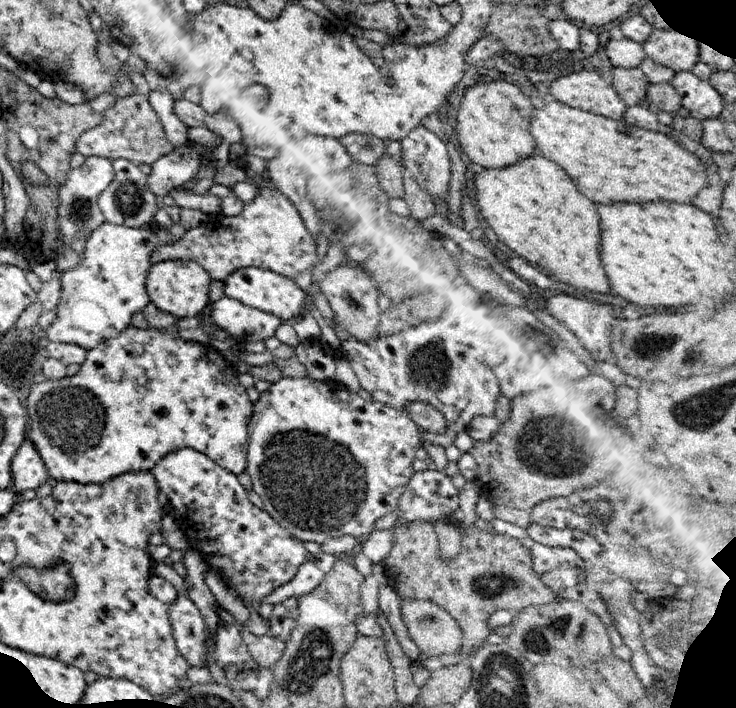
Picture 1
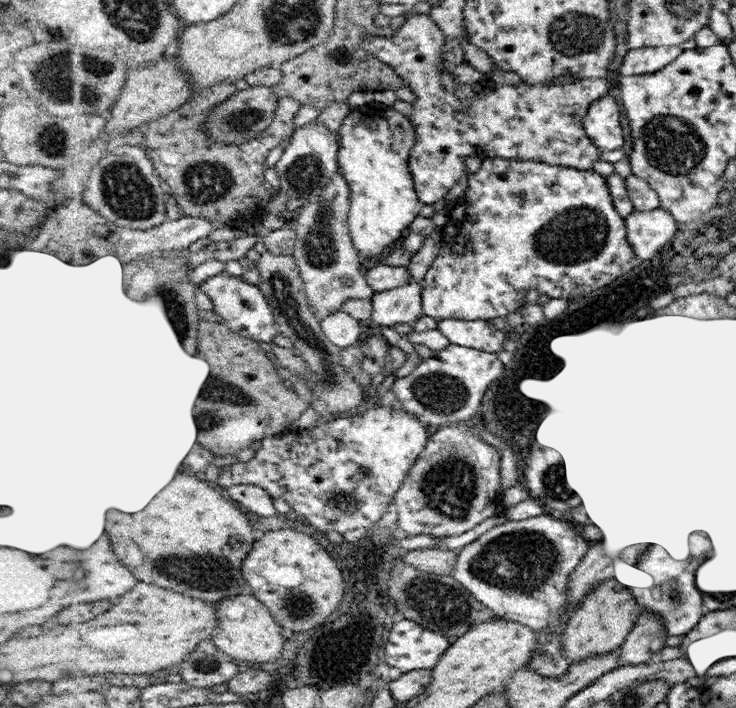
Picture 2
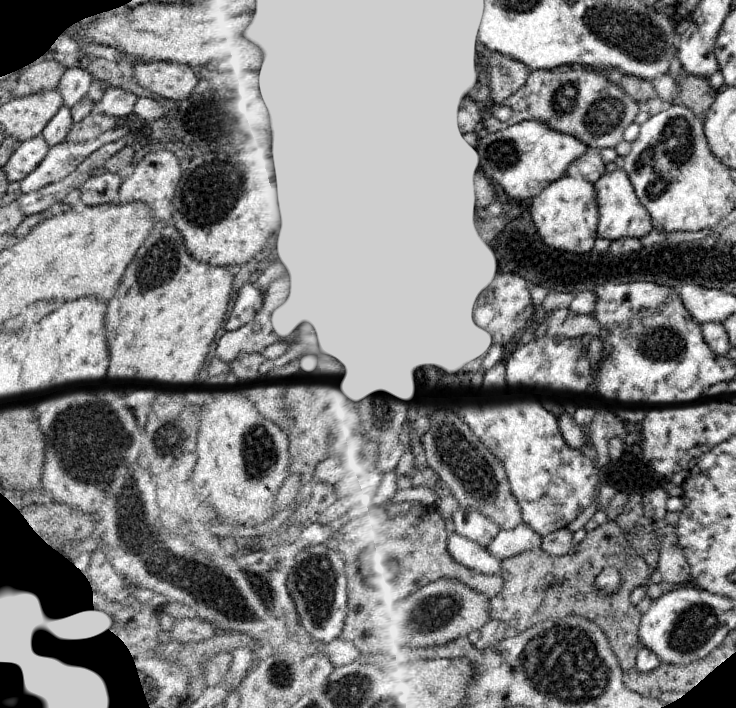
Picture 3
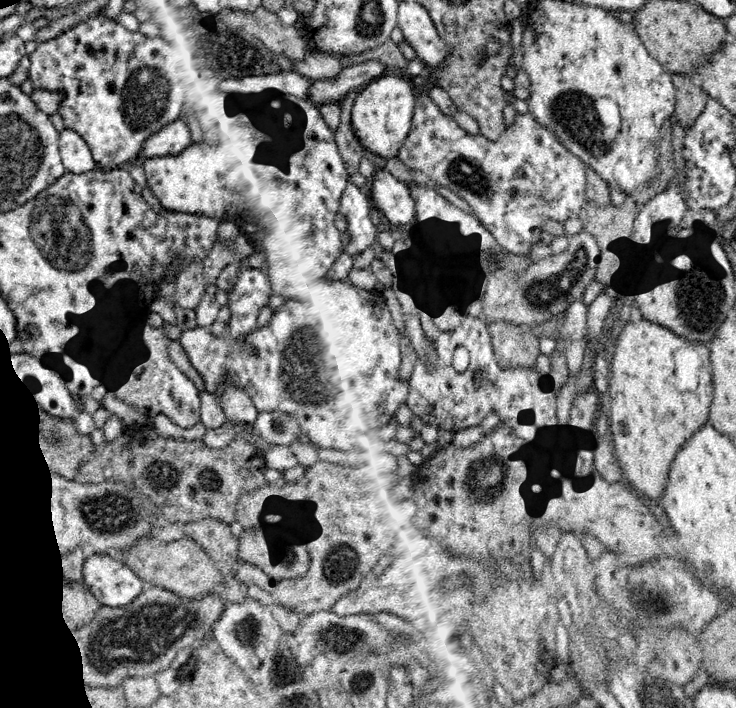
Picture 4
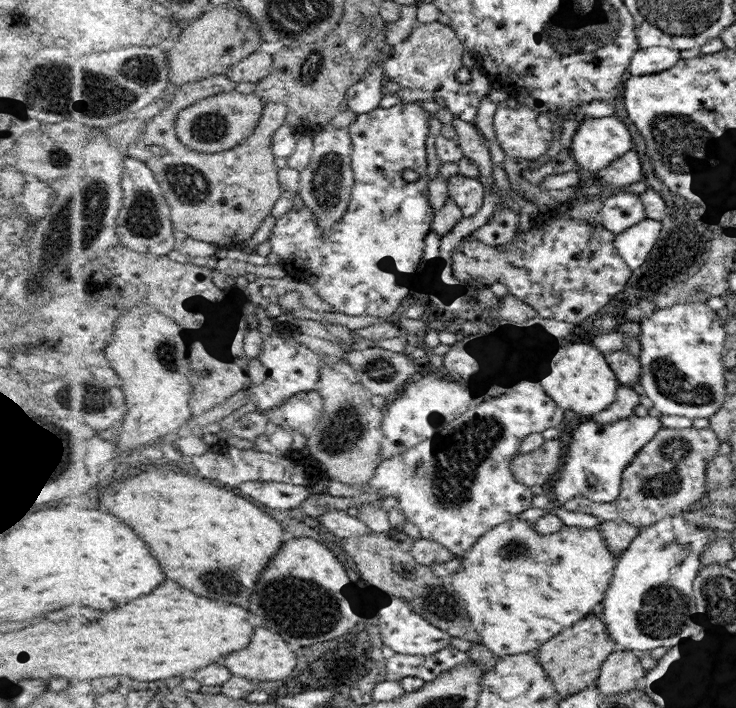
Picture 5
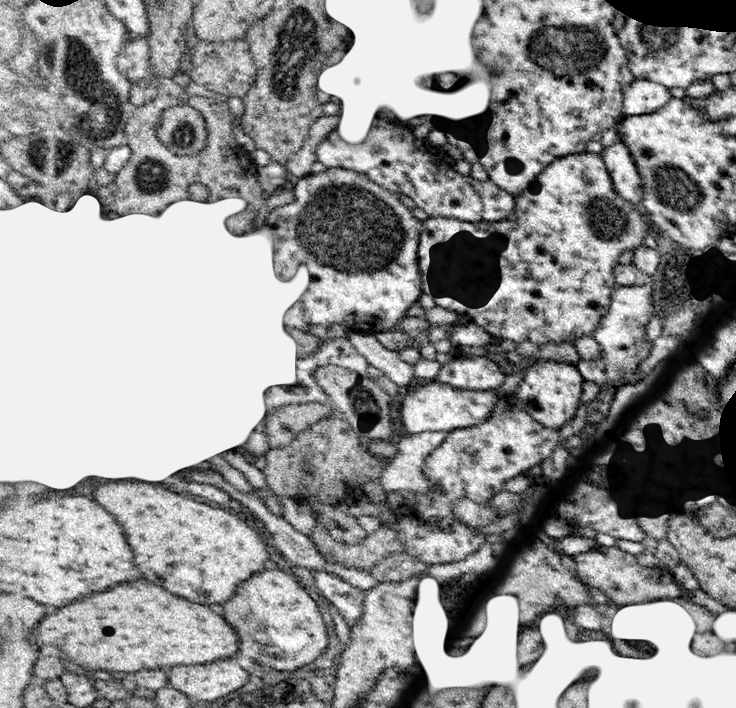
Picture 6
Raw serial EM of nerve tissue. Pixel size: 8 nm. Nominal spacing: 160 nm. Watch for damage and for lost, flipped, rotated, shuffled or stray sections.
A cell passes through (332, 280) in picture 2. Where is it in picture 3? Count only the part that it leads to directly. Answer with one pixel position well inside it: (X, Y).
(471, 472)

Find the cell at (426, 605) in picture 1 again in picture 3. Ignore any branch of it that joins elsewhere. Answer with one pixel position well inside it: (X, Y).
(444, 608)

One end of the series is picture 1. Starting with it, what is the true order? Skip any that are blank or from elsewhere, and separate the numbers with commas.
1, 6, 4, 5, 3, 2

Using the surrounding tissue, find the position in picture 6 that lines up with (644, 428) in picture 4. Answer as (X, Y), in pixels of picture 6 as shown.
(144, 510)

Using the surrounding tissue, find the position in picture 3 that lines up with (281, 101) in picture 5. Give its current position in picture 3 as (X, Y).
(495, 594)

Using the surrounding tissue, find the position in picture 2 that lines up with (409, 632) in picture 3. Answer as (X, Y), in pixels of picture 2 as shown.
(194, 122)

